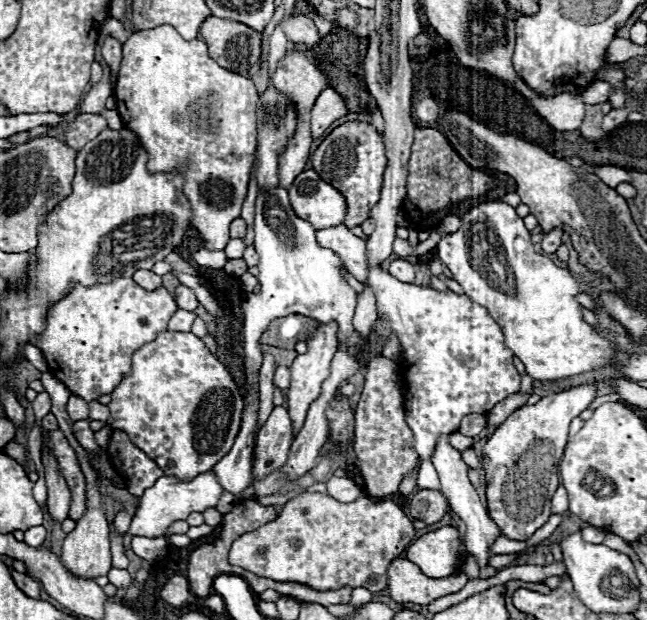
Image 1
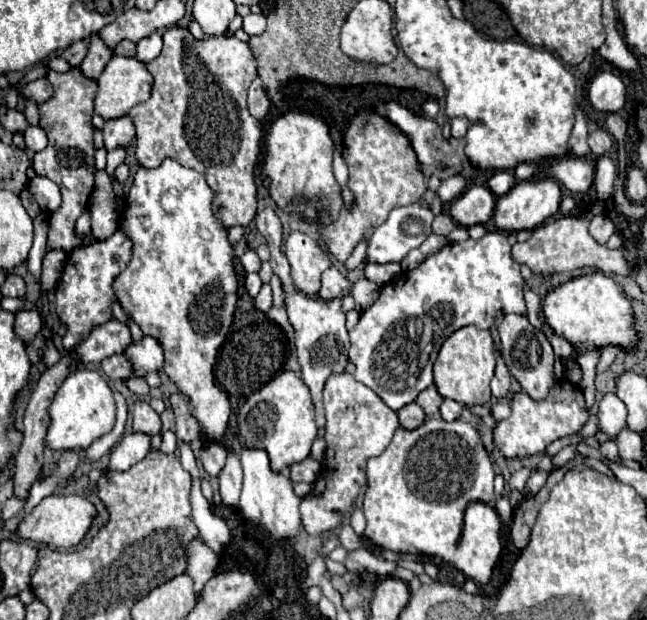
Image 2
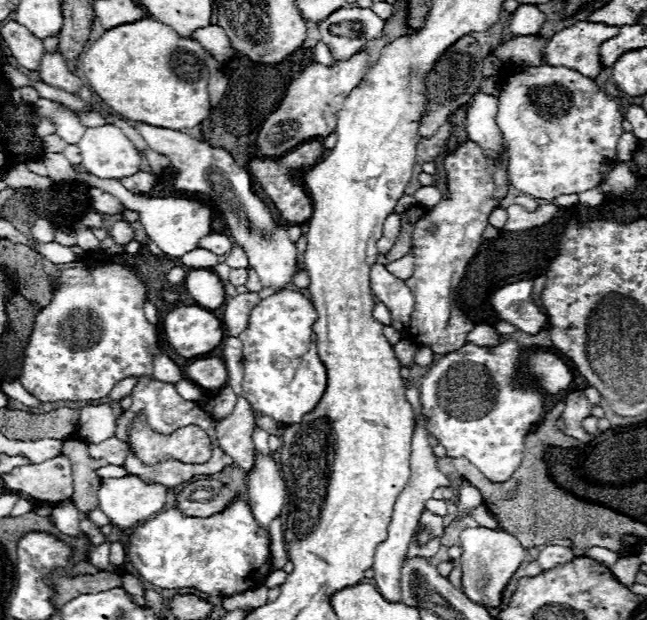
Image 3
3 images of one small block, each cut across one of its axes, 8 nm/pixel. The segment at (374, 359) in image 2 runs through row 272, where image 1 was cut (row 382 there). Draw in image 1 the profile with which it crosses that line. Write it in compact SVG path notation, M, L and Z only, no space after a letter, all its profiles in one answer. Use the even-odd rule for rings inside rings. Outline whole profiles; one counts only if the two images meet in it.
M346 226L318 230L316 240L322 248L336 252L354 278L368 278L368 284L374 288L378 320L374 324L376 344L372 352L376 356L382 354L392 334L402 346L406 422L414 432L414 450L420 454L420 460L430 458L440 434L456 432L464 416L472 412L486 414L500 400L520 390L520 374L512 362L514 354L504 346L502 330L468 296L452 290L440 292L430 286L406 284L382 268L368 268L366 242Z

